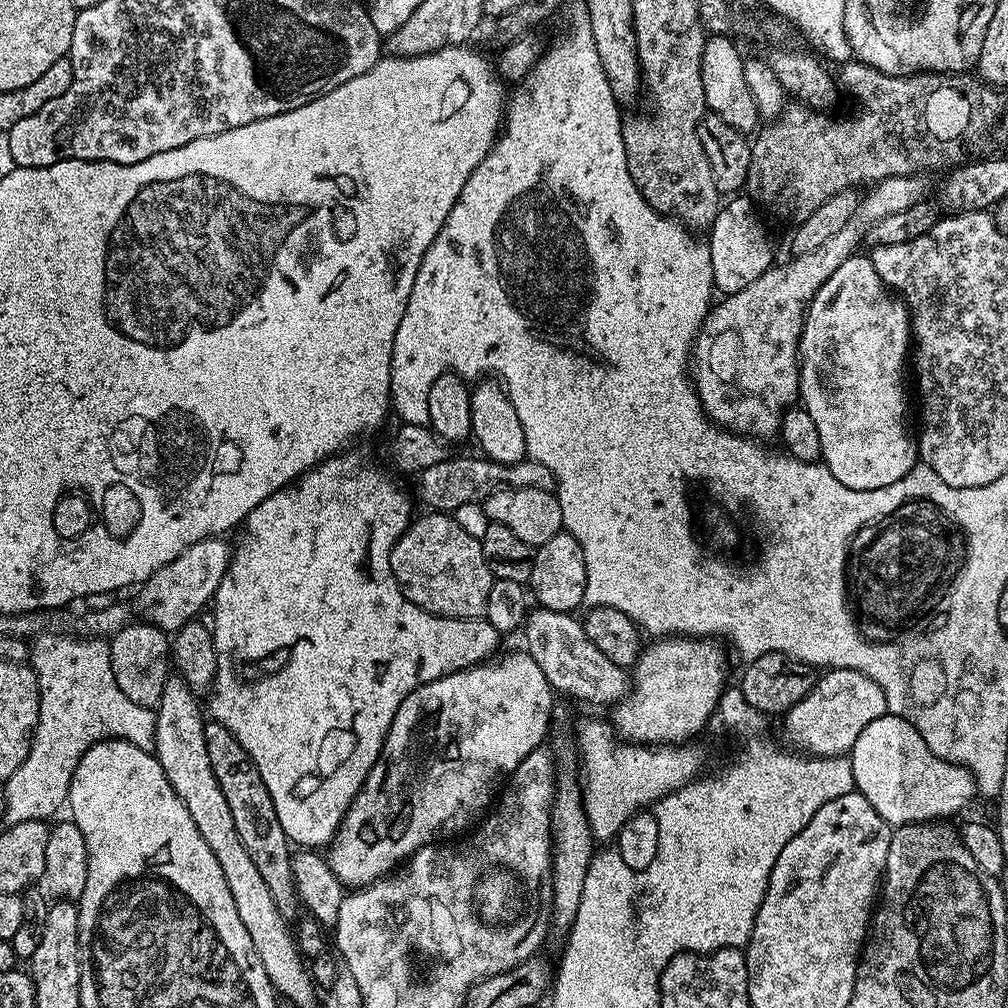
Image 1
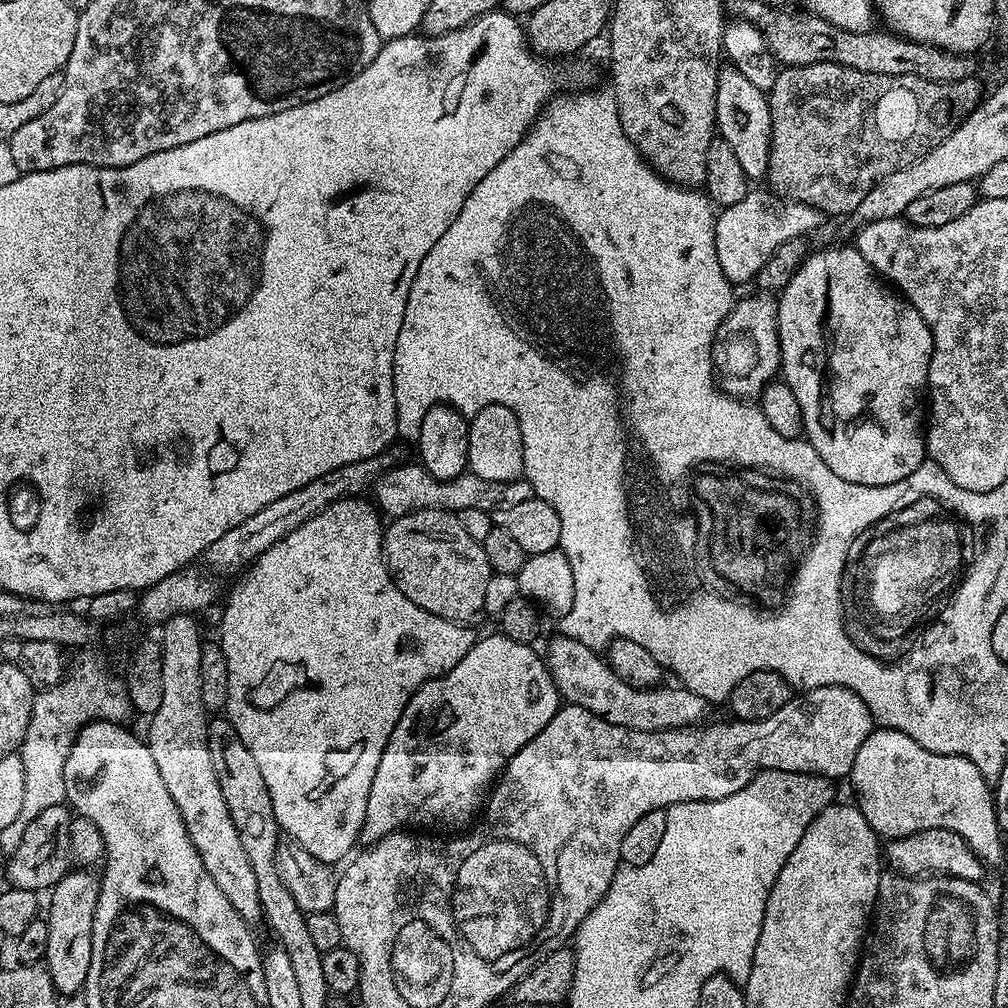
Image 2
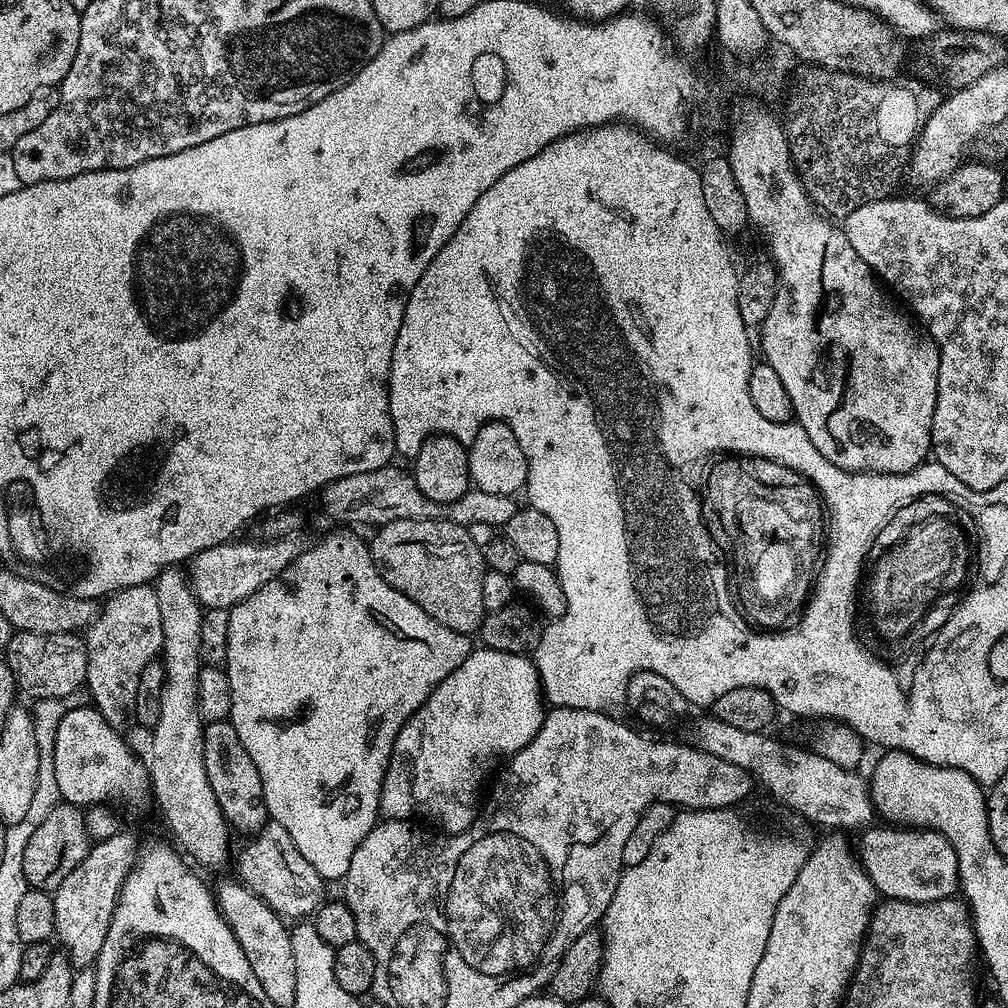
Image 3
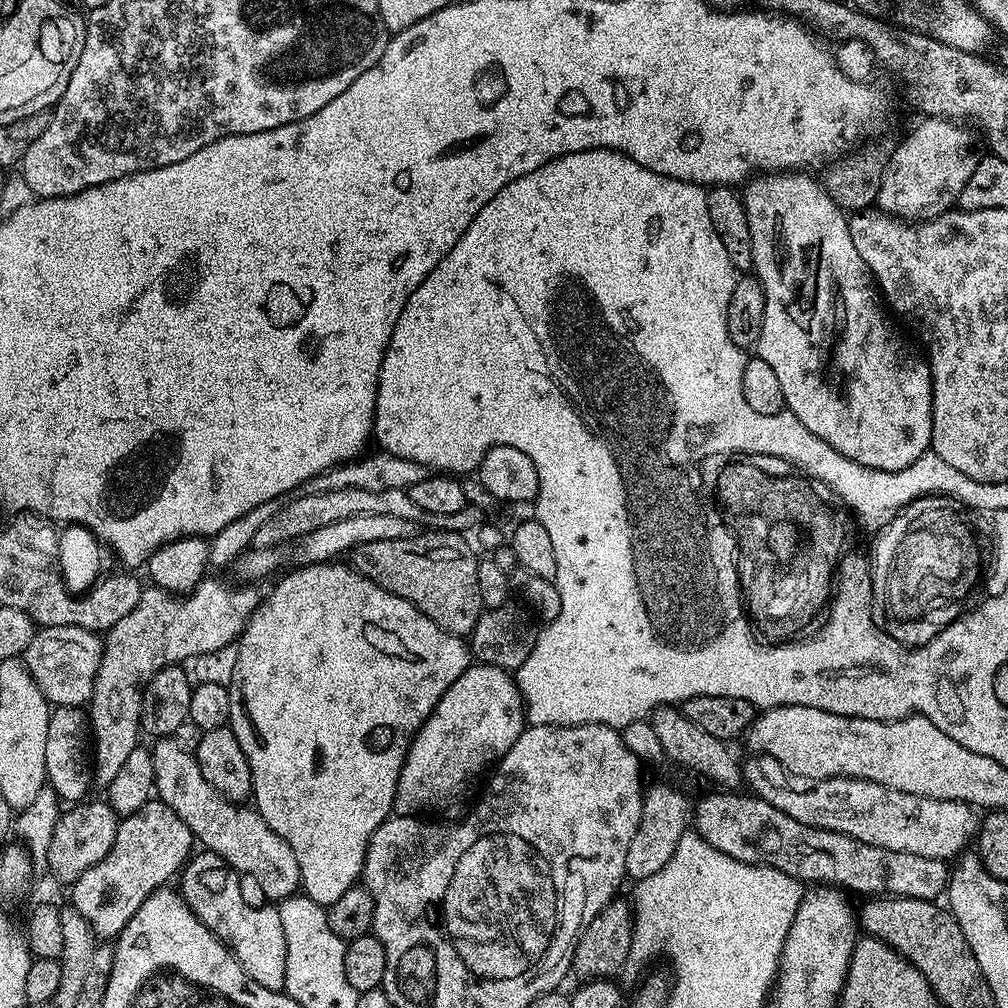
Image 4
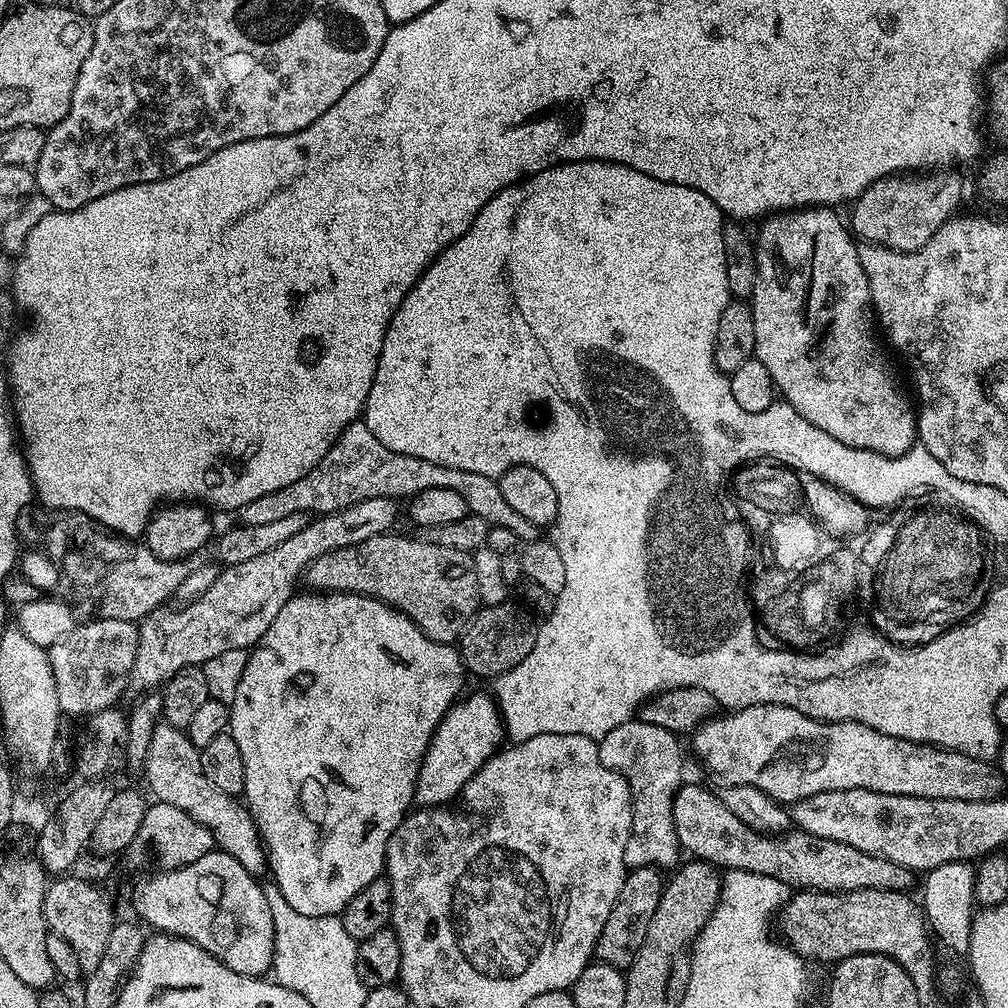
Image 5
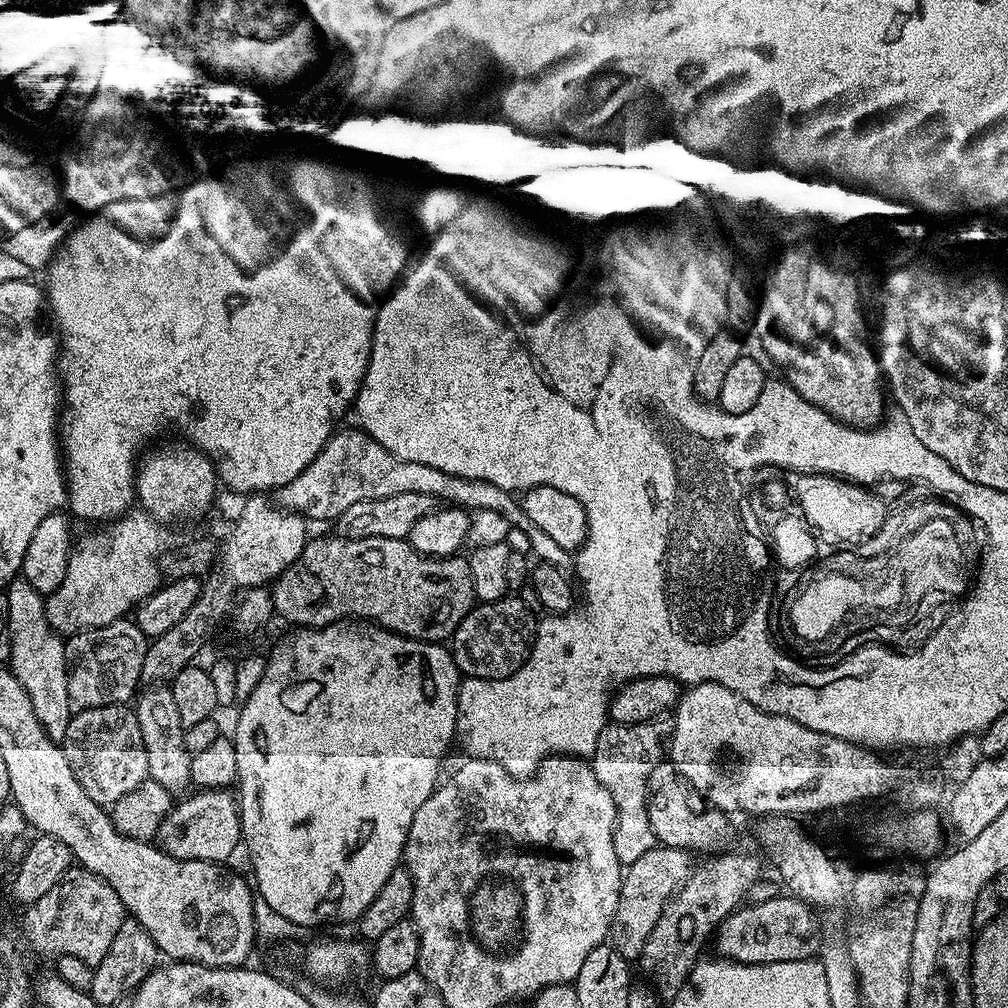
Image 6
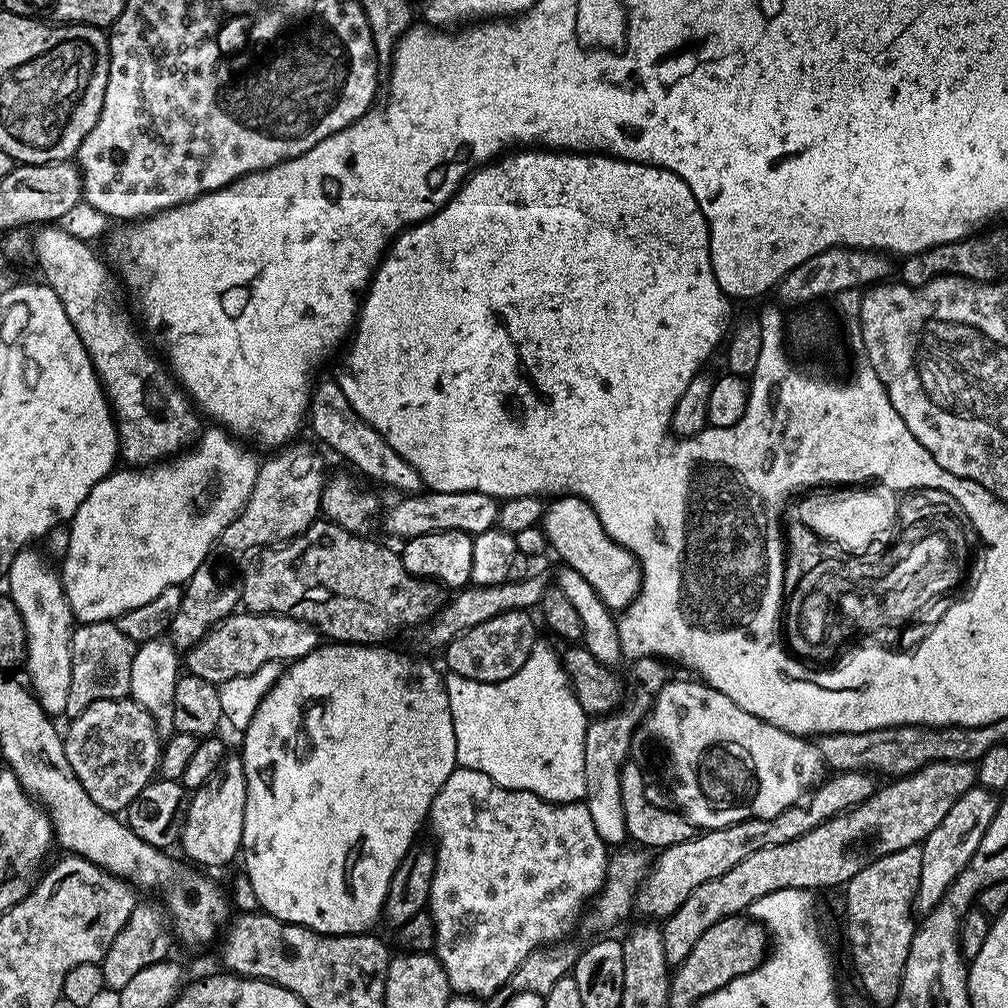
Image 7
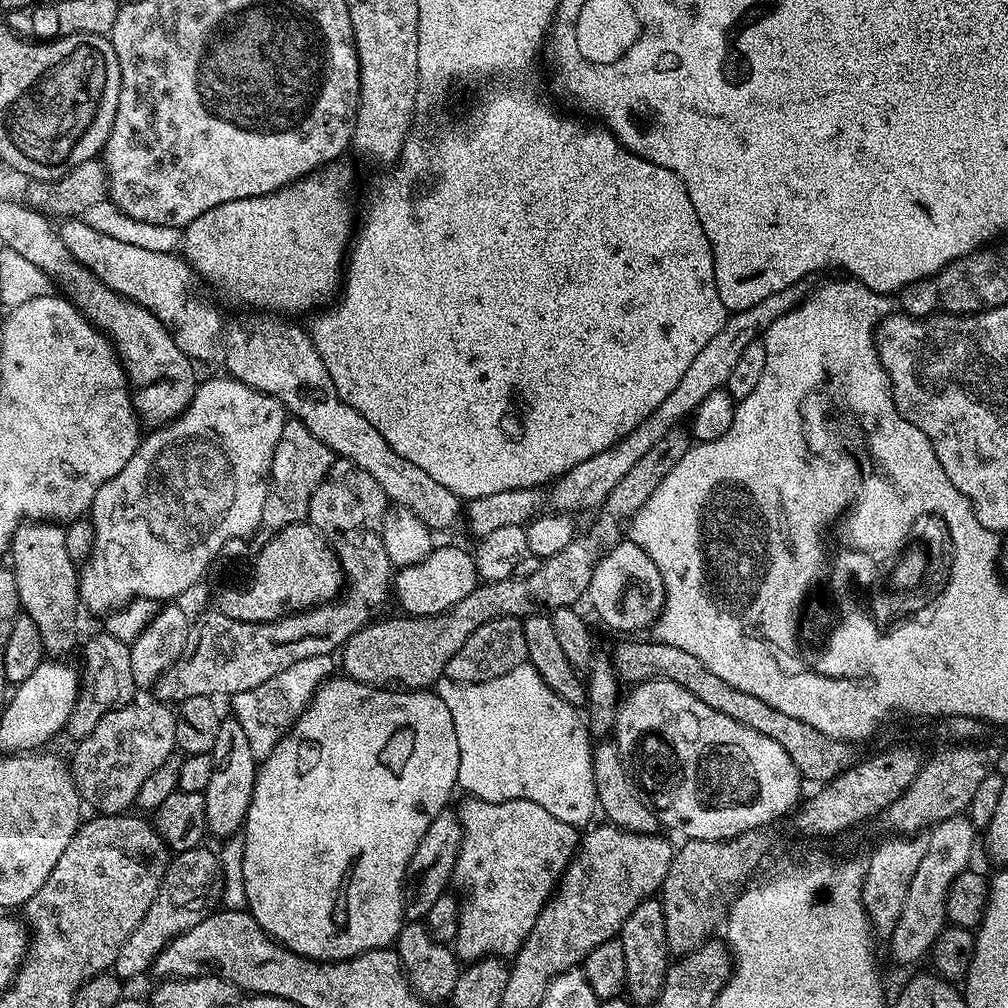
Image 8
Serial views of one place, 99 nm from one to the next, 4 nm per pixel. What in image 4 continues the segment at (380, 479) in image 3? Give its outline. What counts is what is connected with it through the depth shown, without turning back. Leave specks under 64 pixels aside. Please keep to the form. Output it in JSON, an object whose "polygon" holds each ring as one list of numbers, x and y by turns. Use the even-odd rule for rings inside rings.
{"polygon":[[357,488,334,490,333,492,307,491,305,494,293,495,287,502,281,503,278,514,273,514,267,522,258,526,258,534,254,534,252,547,279,548,286,546,314,530,322,530,322,526,330,526,330,522,342,522,342,518,350,518,358,514,390,514,397,518,415,520,428,530,443,530,457,534,471,533,482,520,481,509,471,506,458,510,458,514,430,514,426,510,422,510,422,506,416,505,410,499,408,491,402,488,378,490,377,492,358,490]]}

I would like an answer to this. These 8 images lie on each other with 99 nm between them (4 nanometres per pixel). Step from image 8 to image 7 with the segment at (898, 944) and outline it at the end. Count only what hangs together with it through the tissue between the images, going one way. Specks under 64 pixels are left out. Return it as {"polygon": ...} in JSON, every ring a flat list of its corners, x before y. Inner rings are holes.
{"polygon":[[979,786,971,788,951,806,942,822,924,840,921,848,922,871,919,879,918,894,915,896,915,909,927,914,936,908,941,898,948,892,955,877,967,868,974,851,982,842,982,837,997,813,999,799,995,793]]}

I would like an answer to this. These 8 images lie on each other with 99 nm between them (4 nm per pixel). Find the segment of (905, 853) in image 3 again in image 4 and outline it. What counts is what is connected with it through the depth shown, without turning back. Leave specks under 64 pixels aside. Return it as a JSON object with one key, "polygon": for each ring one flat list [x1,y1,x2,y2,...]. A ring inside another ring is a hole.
{"polygon":[[736,790,712,791,716,792,694,804,694,831,714,850,730,854,738,862,763,864,765,868,782,870,782,874,790,874,790,878,805,885,835,886,849,893,861,892,864,898,901,896,935,901,945,895,950,868,943,860,902,854,858,842,841,832,806,826,755,794,739,796,741,793]]}

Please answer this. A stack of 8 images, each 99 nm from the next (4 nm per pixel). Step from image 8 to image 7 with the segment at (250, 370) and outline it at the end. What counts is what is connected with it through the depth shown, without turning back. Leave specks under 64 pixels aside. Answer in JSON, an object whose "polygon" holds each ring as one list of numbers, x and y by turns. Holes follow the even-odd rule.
{"polygon":[[335,379,324,380,321,384,319,381,313,387,310,428,311,424,313,434,326,447,333,448,346,463,353,464,362,475,400,492,396,494,416,494,421,491,422,481,418,470,414,470,414,466,410,466,410,462,406,462,406,458,402,458,402,454,398,454,394,446,390,446,390,442,386,442,382,434,378,434,378,430,374,430,374,426,370,426,353,410]]}

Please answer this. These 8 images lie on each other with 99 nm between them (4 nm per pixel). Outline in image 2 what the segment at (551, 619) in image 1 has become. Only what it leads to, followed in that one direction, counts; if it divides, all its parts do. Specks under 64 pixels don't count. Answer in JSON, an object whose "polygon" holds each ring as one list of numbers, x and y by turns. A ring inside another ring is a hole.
{"polygon":[[563,634,556,636,551,640,548,652,546,651,546,663,565,703,582,706,583,709,589,710,606,722,643,732,693,727,699,725,703,721,700,719,705,716,706,710,709,711,708,700,683,686,633,688,612,672,607,661,595,649,572,640,569,636]]}

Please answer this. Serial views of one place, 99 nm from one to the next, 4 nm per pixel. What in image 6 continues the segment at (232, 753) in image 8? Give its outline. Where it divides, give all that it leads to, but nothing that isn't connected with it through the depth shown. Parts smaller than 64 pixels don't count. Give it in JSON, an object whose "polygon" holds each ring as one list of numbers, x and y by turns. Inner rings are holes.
{"polygon":[[206,788,193,791,181,800,184,801,181,804,179,801,168,811,168,817,156,832,154,840,158,847,179,860,208,860,212,864,228,862,236,847,239,849,242,844,237,797,223,788]]}

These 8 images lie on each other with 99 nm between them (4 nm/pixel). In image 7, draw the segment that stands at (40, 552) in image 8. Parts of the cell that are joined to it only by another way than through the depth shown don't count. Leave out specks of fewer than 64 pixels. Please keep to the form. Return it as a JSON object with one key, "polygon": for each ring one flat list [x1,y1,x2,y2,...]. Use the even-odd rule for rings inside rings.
{"polygon":[[32,546,25,548,14,558,14,562,10,562,6,573,6,595,12,599,14,606,18,606,22,626,26,626,27,683,42,710,53,718,59,718,65,715,66,701,70,699,74,617,70,602,66,602,59,571,55,567,52,569,47,558,34,549]]}

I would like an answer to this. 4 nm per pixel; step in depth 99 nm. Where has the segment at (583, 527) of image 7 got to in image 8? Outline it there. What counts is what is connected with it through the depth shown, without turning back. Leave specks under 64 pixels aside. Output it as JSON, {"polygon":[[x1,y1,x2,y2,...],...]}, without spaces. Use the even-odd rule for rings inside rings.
{"polygon":[[627,538,621,539,619,544,612,545,600,560,594,566,594,574,590,578,590,586,586,593,587,599,596,603,596,612,600,615,600,620,604,624,620,632,618,634,640,634,643,630,651,629,652,625,660,617,660,613,664,611,664,583,662,582,662,574,658,574,658,566,654,566,654,562,650,558,650,554,646,554,646,550,642,550,632,540]]}

